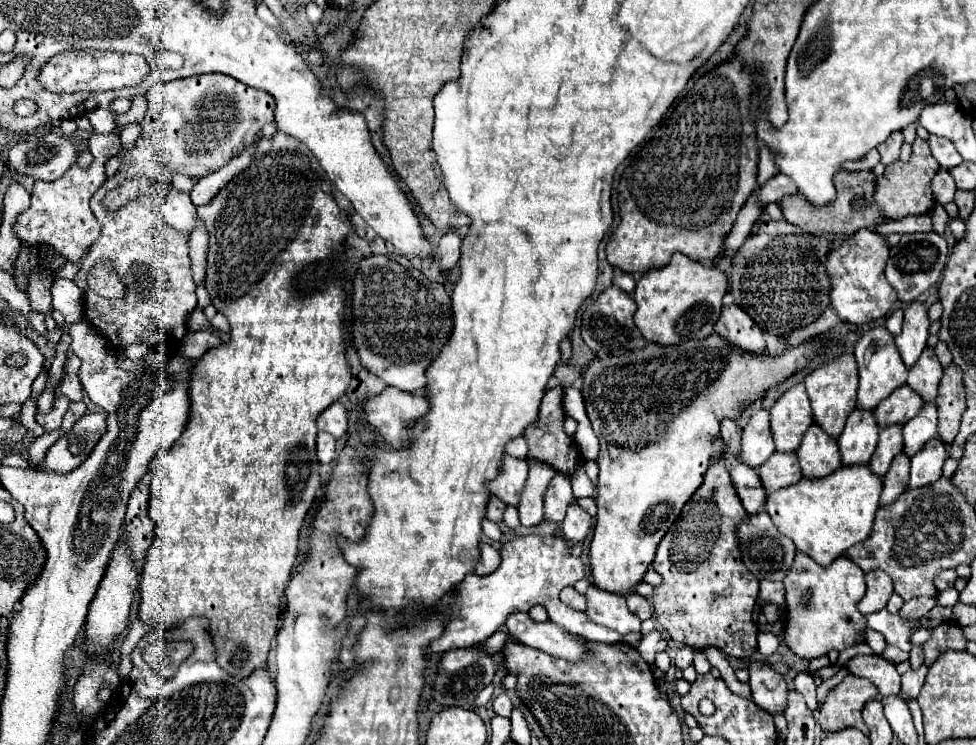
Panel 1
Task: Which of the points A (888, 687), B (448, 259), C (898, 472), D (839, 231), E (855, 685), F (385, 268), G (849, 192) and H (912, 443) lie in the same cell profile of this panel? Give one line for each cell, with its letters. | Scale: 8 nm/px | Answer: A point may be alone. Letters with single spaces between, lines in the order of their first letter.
A
B
C
D G
E
F
H

